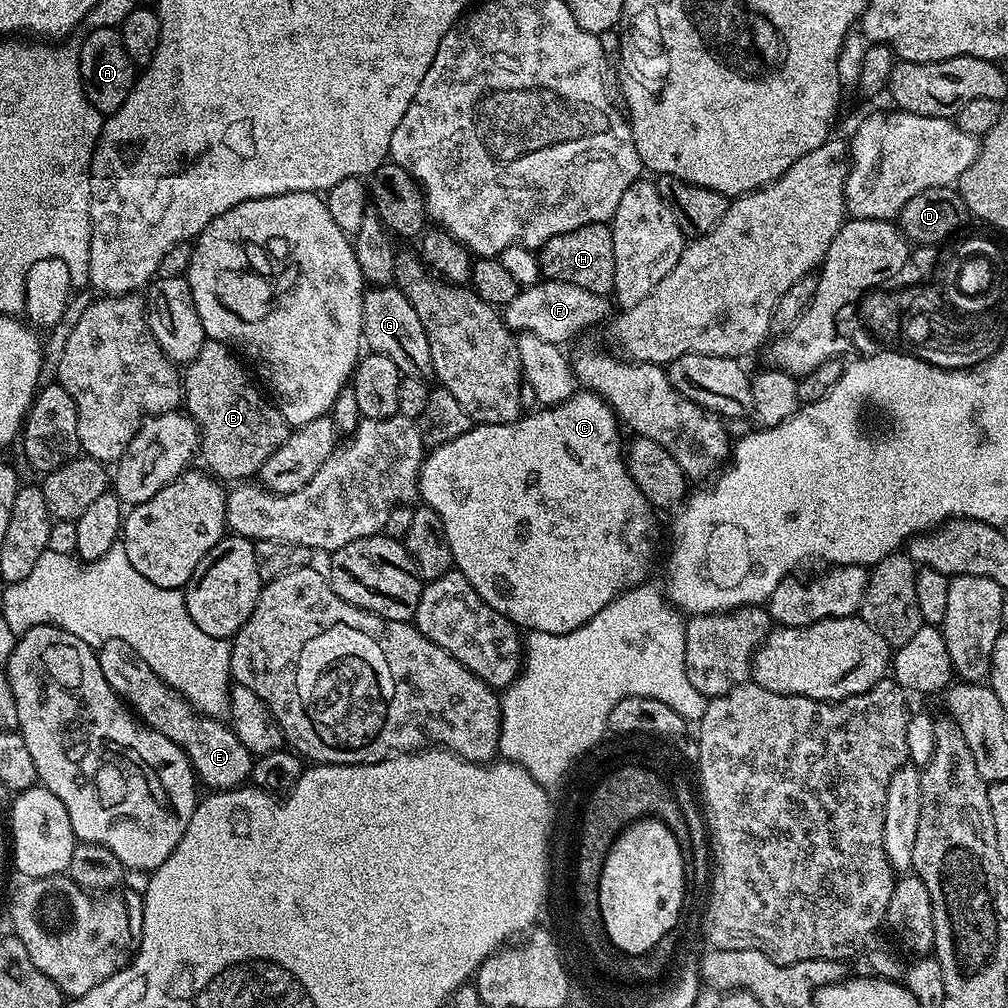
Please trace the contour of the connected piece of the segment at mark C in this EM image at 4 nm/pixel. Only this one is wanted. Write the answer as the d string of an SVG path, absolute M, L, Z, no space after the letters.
M577 390L568 400L529 411L509 424L476 424L460 437L433 447L425 455L420 465L418 496L442 518L455 567L485 602L494 606L498 614L512 621L517 628L546 634L573 632L578 630L578 626L590 622L590 618L594 618L594 614L598 614L598 610L606 607L615 596L649 579L648 571L656 556L656 520L652 517L654 509L625 467L626 456L622 444L620 448L620 428L621 421L604 397L596 392Z

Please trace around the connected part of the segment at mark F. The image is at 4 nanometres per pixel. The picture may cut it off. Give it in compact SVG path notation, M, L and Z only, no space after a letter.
M541 279L537 284L521 287L514 302L503 305L502 319L513 333L537 335L546 343L564 346L567 340L574 339L583 328L599 320L607 321L613 315L612 308L613 301L607 295L591 292L570 282Z

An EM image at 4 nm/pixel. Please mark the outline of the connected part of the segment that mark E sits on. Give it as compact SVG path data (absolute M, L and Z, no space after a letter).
M106 640L99 645L98 655L102 674L106 674L106 682L110 682L110 686L120 695L120 699L140 717L143 724L158 730L158 734L170 738L170 742L177 744L188 755L197 781L203 787L205 784L208 790L239 788L251 777L253 754L250 750L246 750L246 746L242 746L242 742L238 742L238 738L232 733L231 727L223 719L215 716L201 716L188 703L185 696L179 696L171 686L162 682L162 678L158 678L158 674L154 674L154 670L150 670L150 666L146 666L146 662L142 662L142 658L136 653L134 646L130 646L124 640Z

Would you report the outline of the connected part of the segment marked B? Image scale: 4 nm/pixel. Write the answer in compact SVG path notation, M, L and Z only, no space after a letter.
M205 339L198 354L183 369L182 404L187 415L192 417L196 427L200 429L198 452L201 457L204 455L203 467L221 481L244 482L255 477L259 473L262 462L266 462L266 458L270 458L270 454L274 454L274 450L278 450L278 446L286 442L290 429L280 411L267 399L264 401L260 397L259 390L252 385L253 377L249 369L247 367L244 369L232 357L232 352L233 349L221 341Z

